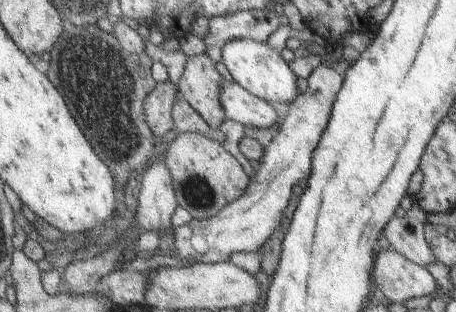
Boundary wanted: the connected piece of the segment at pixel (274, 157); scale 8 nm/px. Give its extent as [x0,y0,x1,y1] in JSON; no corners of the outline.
[172,66,343,265]

